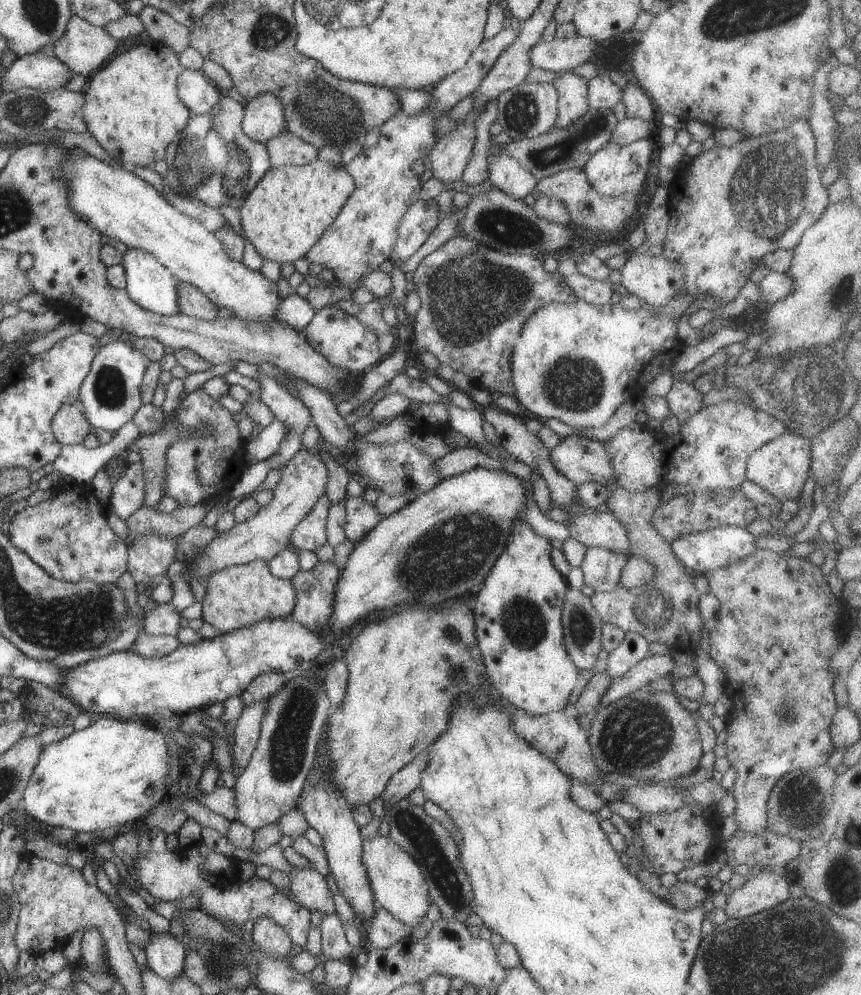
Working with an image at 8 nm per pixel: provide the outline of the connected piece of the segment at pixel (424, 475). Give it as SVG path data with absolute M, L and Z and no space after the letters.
M408 439L395 444L378 445L361 441L353 456L358 464L358 473L366 479L370 487L390 497L406 494L408 497L411 496L410 501L414 501L444 480L436 472L436 460L413 446Z

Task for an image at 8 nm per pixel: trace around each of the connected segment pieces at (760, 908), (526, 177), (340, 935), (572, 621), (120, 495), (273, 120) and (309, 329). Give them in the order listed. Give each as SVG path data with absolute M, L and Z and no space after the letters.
M762 870L728 896L726 915L732 919L742 919L775 908L791 898L790 887L784 874Z
M492 144L488 163L493 188L509 196L524 200L538 185L539 181L520 162L501 154L501 145Z
M322 913L319 928L322 933L322 952L326 957L332 961L352 962L353 950L346 939L339 914Z
M571 588L563 609L564 646L570 661L581 671L596 669L602 647L601 615L592 607L591 598Z
M140 464L127 465L121 472L121 477L113 484L110 496L109 513L118 516L122 521L139 510L144 504L145 485L143 469Z
M271 93L260 94L244 106L241 128L252 141L266 144L285 130L283 105Z
M326 306L318 310L306 326L306 334L307 343L317 354L326 358L335 368L347 371L350 375L361 376L367 368L370 370L384 359L378 348L378 337L354 316L335 307Z

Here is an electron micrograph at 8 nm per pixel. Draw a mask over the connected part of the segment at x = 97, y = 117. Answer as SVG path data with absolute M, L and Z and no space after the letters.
M155 42L136 46L108 63L89 80L83 107L85 126L125 167L154 167L166 159L168 144L191 116L177 96L177 79L184 69L173 49Z

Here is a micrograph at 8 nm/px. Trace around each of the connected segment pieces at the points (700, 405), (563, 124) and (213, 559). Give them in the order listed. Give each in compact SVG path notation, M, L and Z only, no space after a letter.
M674 374L673 379L672 390L668 392L665 400L668 402L671 414L676 416L682 426L706 407L704 395L695 388L694 382L682 380L681 374Z
M564 72L563 76L554 81L553 86L558 92L557 118L554 129L566 129L579 120L589 110L588 88L584 78L573 72Z
M301 449L280 469L280 473L282 477L278 486L274 488L274 498L270 500L270 503L259 508L259 512L250 520L237 523L231 530L214 538L202 555L189 562L189 579L209 578L210 575L221 569L257 559L269 562L283 549L290 547L291 533L295 527L327 492L329 471L315 451Z

